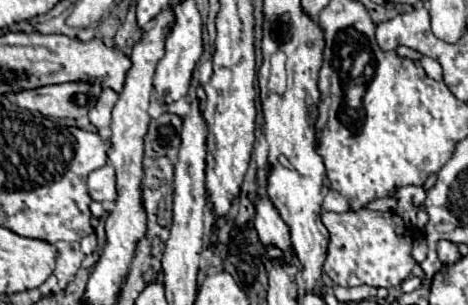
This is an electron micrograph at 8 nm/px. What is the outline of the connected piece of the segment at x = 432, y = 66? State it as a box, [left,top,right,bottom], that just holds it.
[419,56,443,80]

